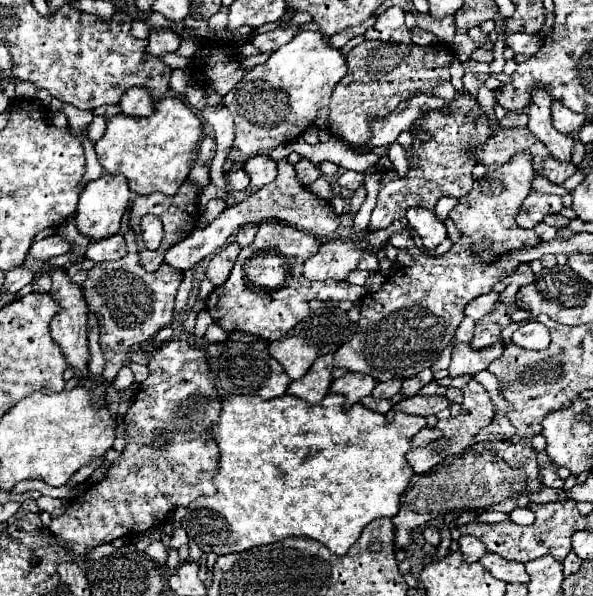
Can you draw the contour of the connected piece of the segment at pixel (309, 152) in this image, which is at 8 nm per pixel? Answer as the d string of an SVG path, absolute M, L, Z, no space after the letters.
M299 136L291 142L291 146L297 154L301 154L315 165L331 161L341 168L355 172L365 172L369 167L375 166L380 159L380 156L374 153L361 155L353 152L351 145L346 143L345 146L343 140L334 136L329 141L316 145L308 144Z

